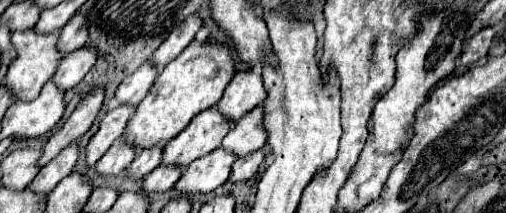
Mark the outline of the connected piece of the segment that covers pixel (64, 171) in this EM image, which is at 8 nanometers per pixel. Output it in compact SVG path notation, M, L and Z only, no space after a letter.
M76 145L66 147L56 159L52 159L48 165L44 165L40 169L40 173L34 177L34 181L28 187L32 187L34 193L48 195L64 177L68 177L72 173L72 167L74 167L76 159L78 159Z

